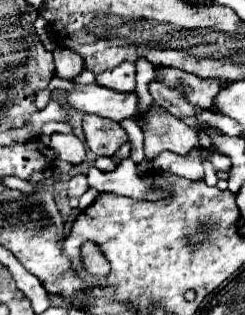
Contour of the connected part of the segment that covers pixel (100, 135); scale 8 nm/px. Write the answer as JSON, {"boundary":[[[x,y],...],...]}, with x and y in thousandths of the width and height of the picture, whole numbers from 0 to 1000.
{"boundary":[[[371,359],[339,365],[339,422],[355,467],[388,492],[461,492],[518,448],[518,422],[486,390]]]}

